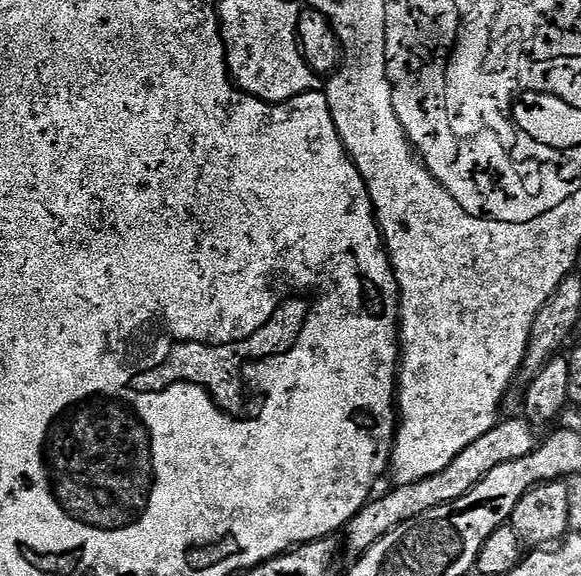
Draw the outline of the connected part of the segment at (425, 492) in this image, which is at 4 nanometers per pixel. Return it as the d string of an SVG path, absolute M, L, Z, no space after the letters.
M521 415L511 418L510 421L498 420L495 428L487 431L487 435L479 435L479 439L475 439L475 443L471 443L471 447L467 447L455 459L451 459L451 463L447 467L443 467L443 471L439 475L431 475L413 485L397 485L386 497L379 498L380 496L378 496L376 499L370 499L349 520L349 524L344 530L343 536L349 540L350 551L353 552L353 555L366 553L372 545L379 543L379 539L383 539L383 535L387 535L395 527L399 527L435 507L446 505L467 495L467 491L471 491L471 487L475 487L475 483L482 481L488 473L495 471L495 467L499 467L503 463L511 463L511 459L523 459L523 455L531 455L531 451L535 451L539 444L537 433L538 430Z

